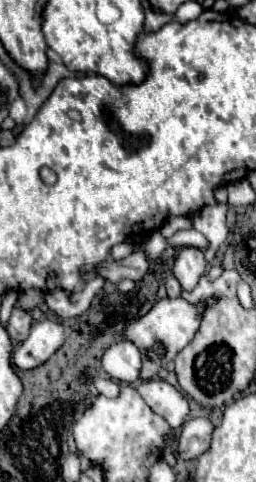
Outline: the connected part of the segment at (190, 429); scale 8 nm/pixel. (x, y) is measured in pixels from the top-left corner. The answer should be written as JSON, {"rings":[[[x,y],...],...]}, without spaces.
{"rings":[[[192,418],[182,424],[178,432],[178,448],[176,458],[180,460],[196,460],[200,454],[204,454],[210,446],[210,434],[214,426],[208,418]]]}

